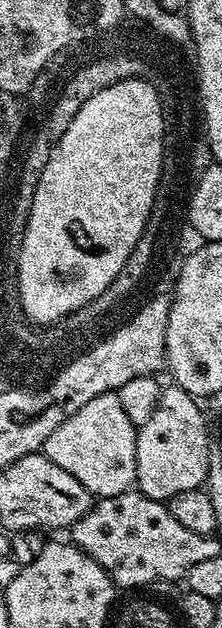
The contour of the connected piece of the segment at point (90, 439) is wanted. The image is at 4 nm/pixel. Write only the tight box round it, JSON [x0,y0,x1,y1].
[41,390,138,497]

